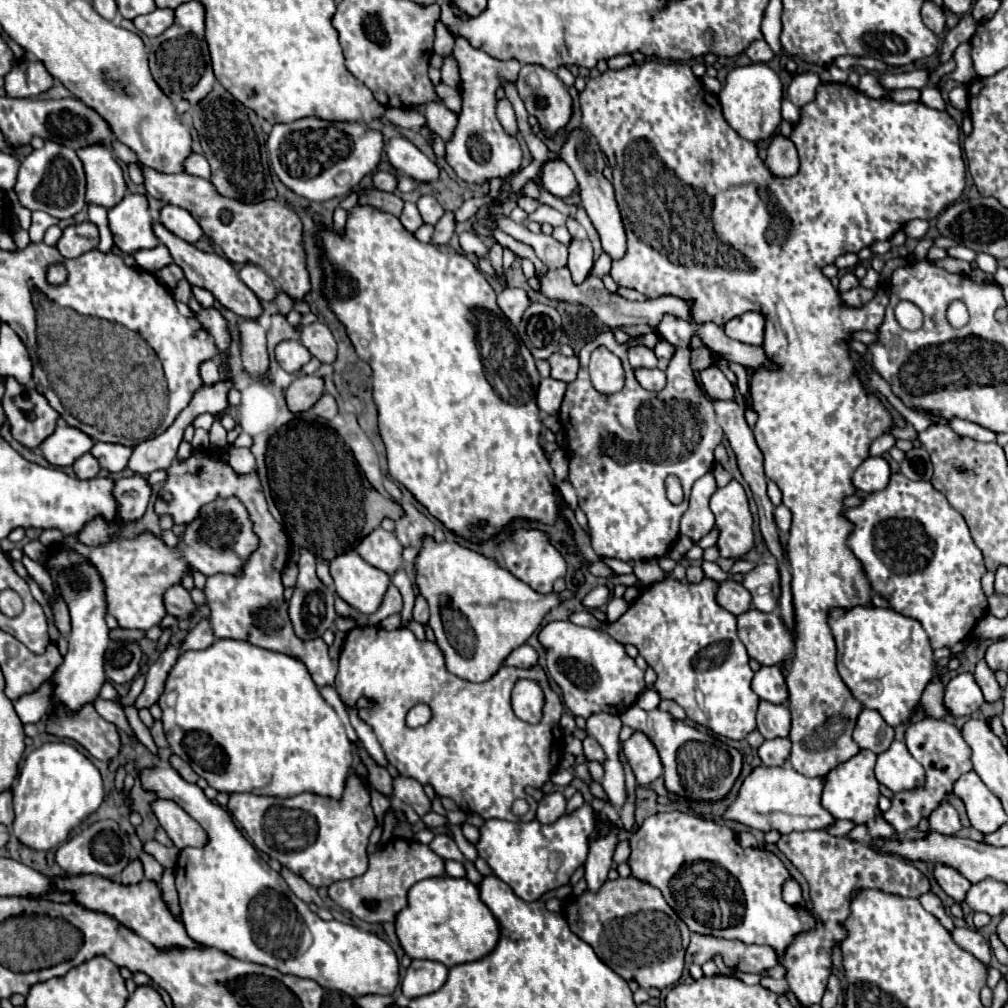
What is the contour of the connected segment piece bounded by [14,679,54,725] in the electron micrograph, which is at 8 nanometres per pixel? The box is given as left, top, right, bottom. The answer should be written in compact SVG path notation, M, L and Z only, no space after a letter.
M48 679L36 691L26 693L18 701L14 701L16 713L24 725L26 723L40 723L40 719L48 713L52 691L54 691L54 683L52 683L52 679Z

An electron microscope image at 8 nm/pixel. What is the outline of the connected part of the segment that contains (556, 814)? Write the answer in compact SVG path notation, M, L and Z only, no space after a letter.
M554 791L550 795L546 795L540 805L538 805L538 811L536 811L536 819L544 825L550 825L554 821L558 821L562 815L564 815L564 809L566 809L566 799L560 791Z

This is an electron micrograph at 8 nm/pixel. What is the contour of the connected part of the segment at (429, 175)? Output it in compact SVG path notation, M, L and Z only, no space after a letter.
M392 137L386 145L386 155L396 171L416 181L432 183L438 179L438 167L404 137Z

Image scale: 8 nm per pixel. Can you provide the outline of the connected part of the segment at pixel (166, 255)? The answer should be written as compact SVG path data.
M161 243L156 249L138 251L134 257L136 257L136 261L140 263L140 267L146 269L146 271L150 271L150 273L156 273L156 271L162 269L164 265L170 265L170 263L172 263L172 255L170 255L170 251L168 251L168 249Z

